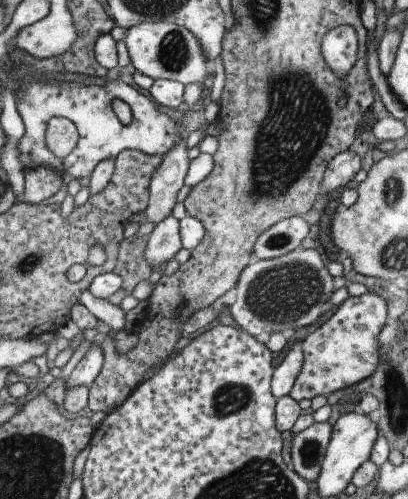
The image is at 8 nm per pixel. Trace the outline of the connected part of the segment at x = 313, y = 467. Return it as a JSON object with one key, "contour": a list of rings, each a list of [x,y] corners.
{"contour":[[[314,422],[293,435],[292,467],[307,482],[318,479],[332,433],[333,427],[329,422]]]}

